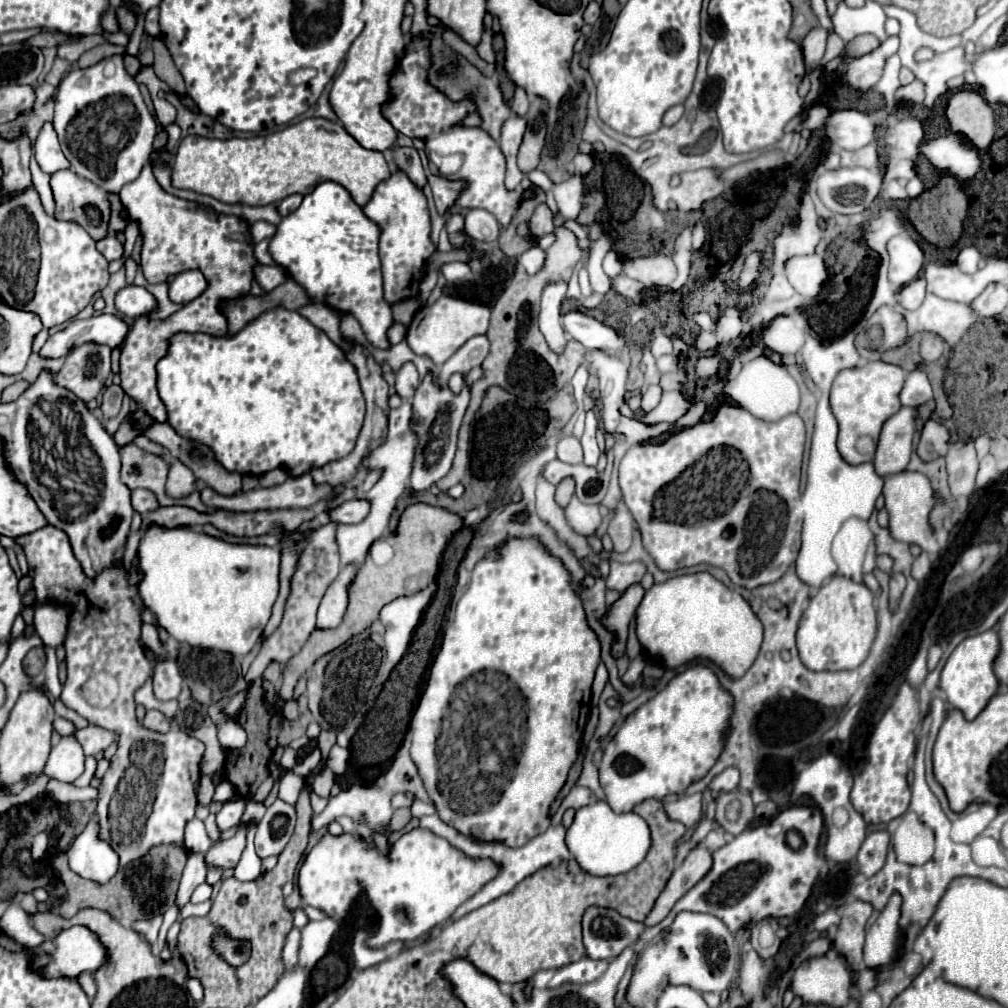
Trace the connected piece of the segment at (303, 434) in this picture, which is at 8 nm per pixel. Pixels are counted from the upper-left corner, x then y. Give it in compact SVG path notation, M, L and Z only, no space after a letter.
M283 306L265 310L261 316L247 322L245 328L241 328L233 336L229 336L229 334L227 336L211 336L211 334L203 334L203 332L195 332L195 334L177 332L167 342L169 342L167 354L157 362L157 392L159 392L159 398L165 404L167 422L169 422L169 426L175 428L175 432L179 436L209 446L215 454L215 460L225 470L239 472L239 474L261 476L269 470L285 468L291 476L303 476L313 468L323 468L327 462L345 458L355 448L355 442L357 442L357 436L361 432L363 418L365 418L365 400L363 400L363 392L361 392L361 386L359 386L357 370L345 358L345 352L335 342L331 342L331 338L323 330L313 326L297 310L287 310Z

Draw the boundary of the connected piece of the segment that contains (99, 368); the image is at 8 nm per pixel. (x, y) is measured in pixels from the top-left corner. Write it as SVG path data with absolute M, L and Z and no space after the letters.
M83 344L65 358L63 368L55 376L55 382L57 386L73 392L83 402L89 402L105 386L109 372L111 348L101 344Z

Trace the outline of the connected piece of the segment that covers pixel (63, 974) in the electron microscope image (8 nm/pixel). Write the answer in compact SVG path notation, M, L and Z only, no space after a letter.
M71 926L67 930L61 930L55 938L45 940L43 944L29 948L29 958L45 952L49 956L49 964L39 968L39 976L43 978L71 978L77 980L79 974L89 972L95 974L105 962L107 962L107 948L101 944L99 936L89 930L87 926Z

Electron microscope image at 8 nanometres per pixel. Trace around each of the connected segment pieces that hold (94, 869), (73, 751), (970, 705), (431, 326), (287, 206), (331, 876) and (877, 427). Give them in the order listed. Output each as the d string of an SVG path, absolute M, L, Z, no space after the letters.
M97 816L85 826L85 830L75 838L75 842L67 850L69 866L73 872L87 880L95 880L105 884L119 870L119 856L99 836L99 820Z
M73 734L61 736L61 742L51 750L45 774L61 782L75 782L85 770L85 754Z
M993 630L975 634L965 638L949 656L947 664L941 670L941 682L939 688L945 692L947 700L959 708L967 720L975 720L979 712L989 704L991 696L997 692L999 680L993 672L993 662L999 654L999 636Z
M441 296L435 304L423 306L409 324L407 330L407 344L409 348L419 354L431 358L437 366L441 366L447 358L451 358L469 338L485 334L489 326L491 310L483 304L473 304L467 300L459 300L453 296Z
M291 194L291 196L287 196L285 200L281 200L279 204L277 204L277 210L279 210L279 214L281 216L287 216L287 214L291 214L297 206L299 206L299 200L301 200L303 196L301 194Z
M423 828L403 834L393 844L389 856L377 854L357 836L325 834L301 866L299 890L303 904L321 908L329 916L339 918L349 916L355 898L365 890L379 914L379 928L369 944L385 946L393 940L415 940L415 936L423 936L423 932L429 932L435 924L449 920L491 876L495 876L495 864L491 864L491 860L467 860L467 856L445 838Z
M883 360L867 362L859 368L847 368L837 374L831 388L831 408L839 420L839 452L849 464L873 460L883 422L901 410L899 392L905 384L905 376L907 372L901 366Z

